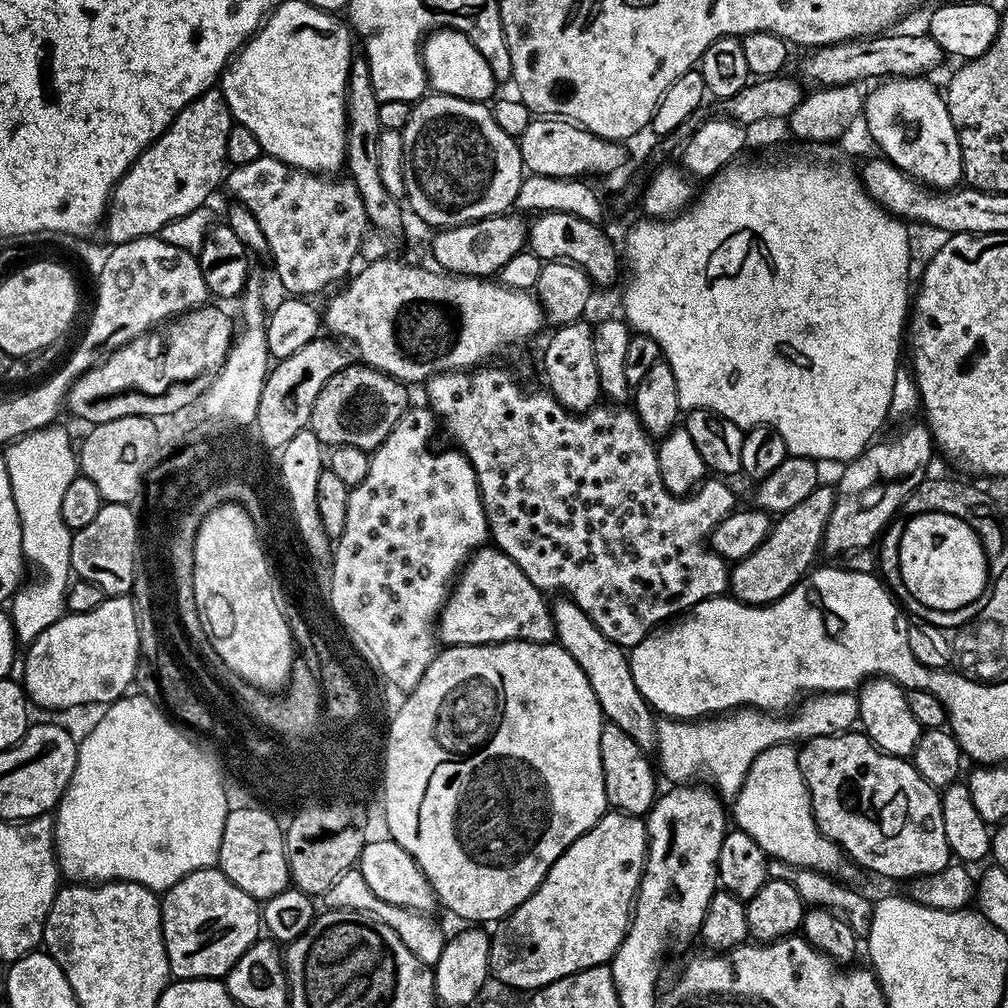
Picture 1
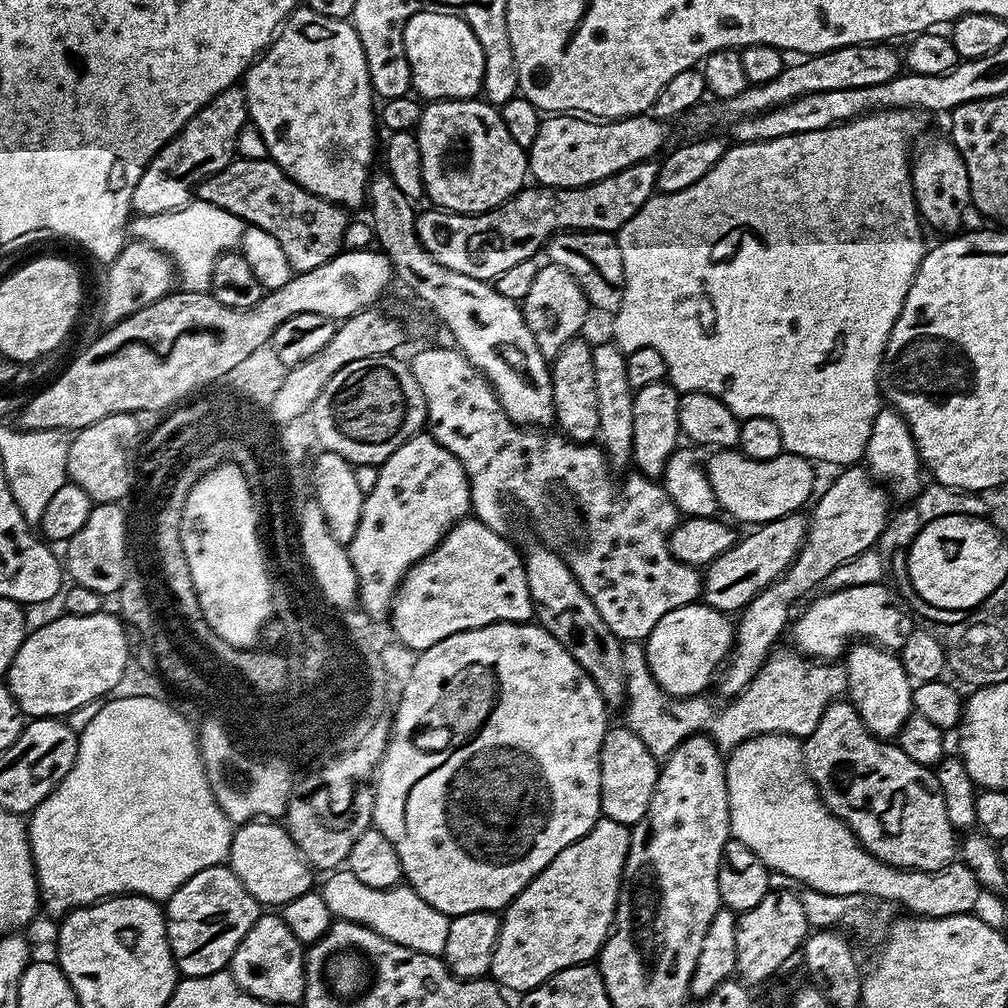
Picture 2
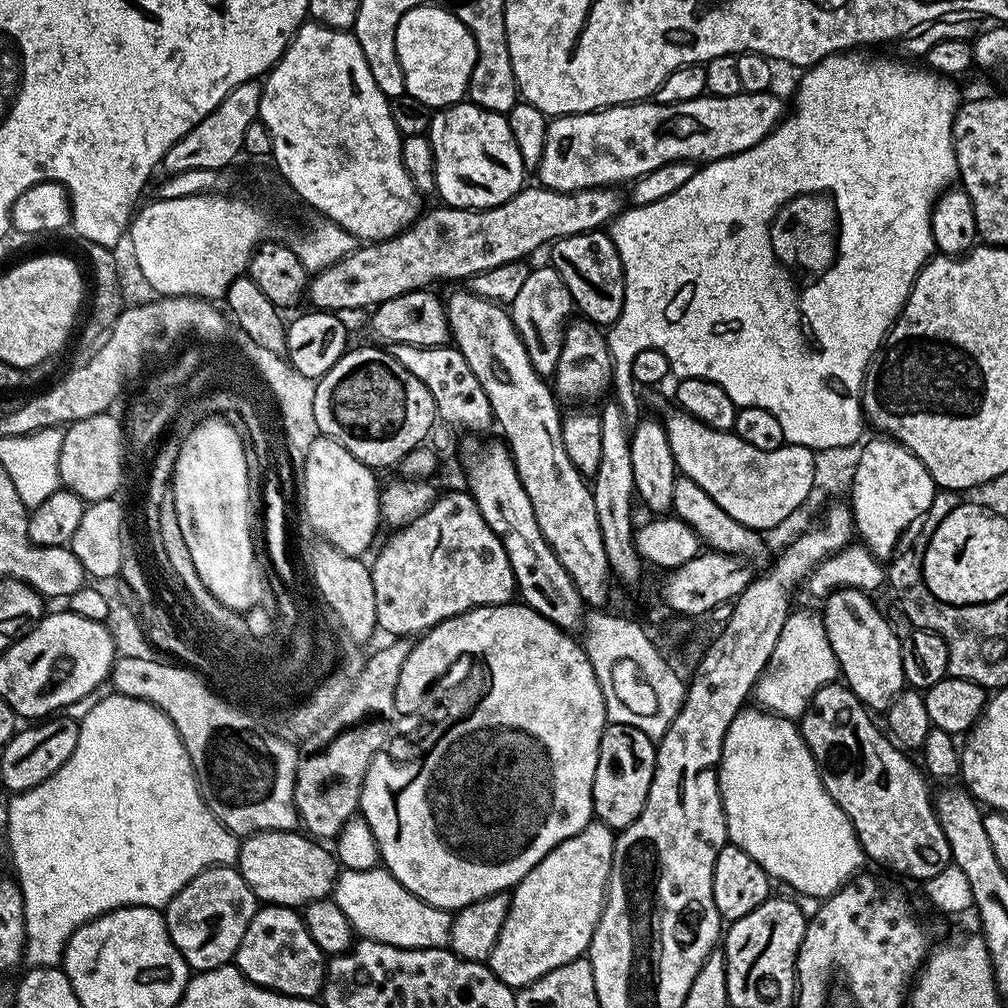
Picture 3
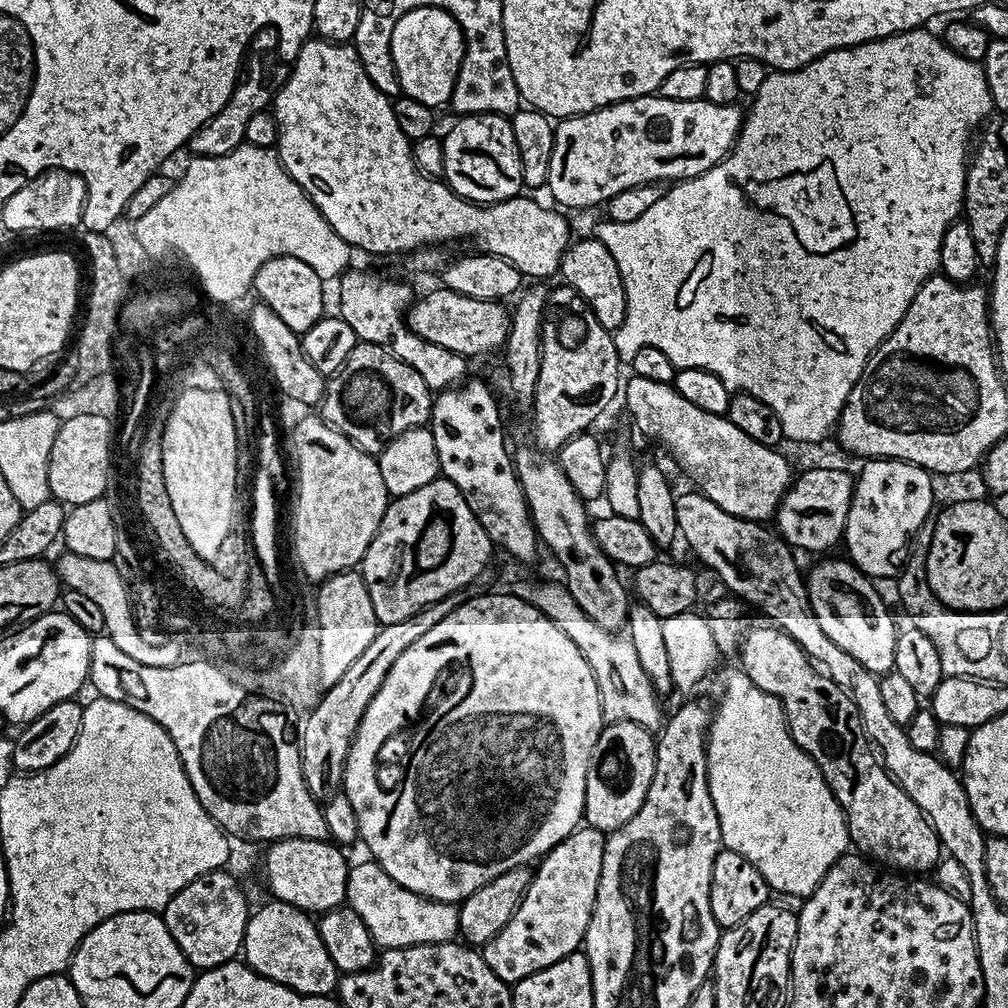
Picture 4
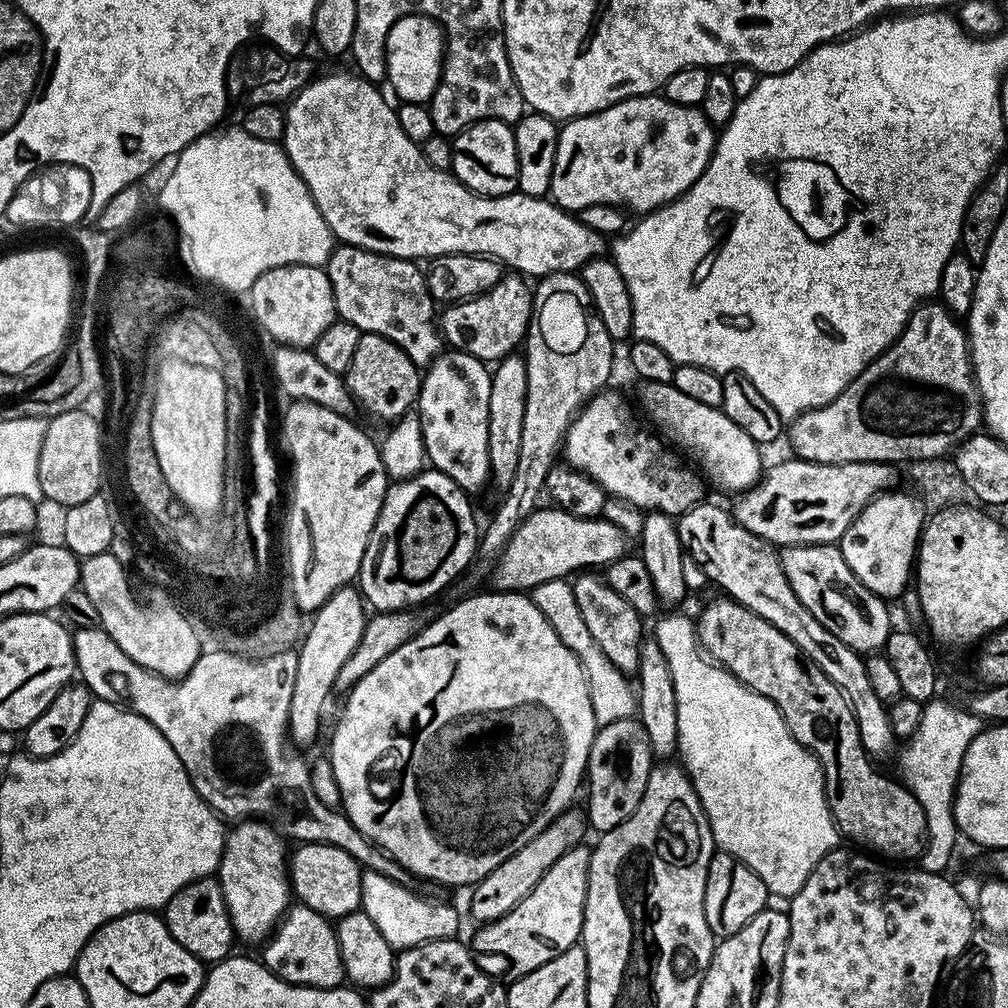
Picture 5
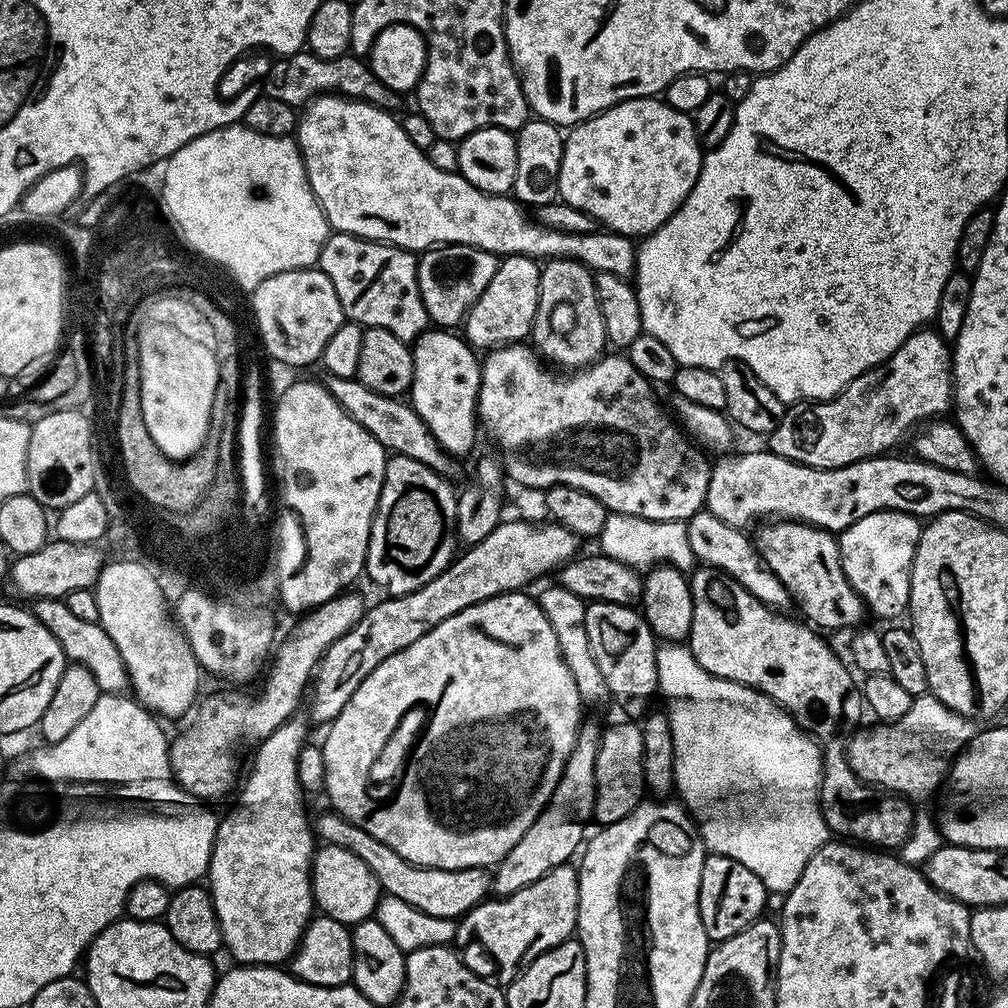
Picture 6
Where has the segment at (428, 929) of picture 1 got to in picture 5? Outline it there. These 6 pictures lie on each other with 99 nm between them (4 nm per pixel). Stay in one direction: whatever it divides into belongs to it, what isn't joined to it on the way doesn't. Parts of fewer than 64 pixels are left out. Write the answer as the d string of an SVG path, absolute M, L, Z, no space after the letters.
M364 872L362 878L362 902L360 907L371 918L374 926L382 933L382 938L390 942L394 950L413 948L431 940L450 940L460 928L460 912L444 900L431 900L419 896L407 888L407 883L391 880L381 872Z

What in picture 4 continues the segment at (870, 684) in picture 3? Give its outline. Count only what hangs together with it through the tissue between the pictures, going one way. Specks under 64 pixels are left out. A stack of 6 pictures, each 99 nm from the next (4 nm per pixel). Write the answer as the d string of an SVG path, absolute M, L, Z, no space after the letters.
M844 558L814 565L812 573L807 573L806 583L814 618L818 618L822 630L826 630L826 638L842 646L850 658L858 658L866 670L877 674L893 671L898 624L892 621L883 598L876 593L872 585L875 583Z

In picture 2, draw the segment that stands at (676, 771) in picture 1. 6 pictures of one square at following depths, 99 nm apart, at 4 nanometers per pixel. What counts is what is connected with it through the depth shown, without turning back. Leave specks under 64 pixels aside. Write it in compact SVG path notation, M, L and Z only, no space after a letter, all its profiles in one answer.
M625 643L623 650L628 708L626 726L642 738L642 746L657 758L667 758L686 737L697 734L711 736L721 750L734 749L752 736L768 736L771 732L806 738L818 726L824 711L848 691L847 667L836 662L821 662L796 650L776 650L739 696L731 697L725 708L715 708L704 694L677 698L663 692L650 674L648 659L639 643Z

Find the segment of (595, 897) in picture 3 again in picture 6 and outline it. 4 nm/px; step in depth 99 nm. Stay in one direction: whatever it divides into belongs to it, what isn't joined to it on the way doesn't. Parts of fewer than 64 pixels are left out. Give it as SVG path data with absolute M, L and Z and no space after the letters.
M571 863L550 870L538 882L530 882L509 896L488 898L472 908L456 925L457 945L469 942L472 932L500 967L501 985L507 986L534 958L546 954L576 932L579 871Z

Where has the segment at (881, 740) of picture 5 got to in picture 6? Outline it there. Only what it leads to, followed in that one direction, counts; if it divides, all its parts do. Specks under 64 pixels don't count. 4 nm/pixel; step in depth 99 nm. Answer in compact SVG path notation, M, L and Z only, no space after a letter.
M707 510L697 512L686 523L690 550L701 565L730 574L730 578L737 580L746 590L750 590L750 594L754 594L754 598L758 598L758 602L768 605L769 608L787 609L790 597L786 586L782 586L782 582L778 582L776 575L764 565L764 559L756 552L755 543L749 537L747 540L741 529L722 522L722 518L714 518L714 514Z

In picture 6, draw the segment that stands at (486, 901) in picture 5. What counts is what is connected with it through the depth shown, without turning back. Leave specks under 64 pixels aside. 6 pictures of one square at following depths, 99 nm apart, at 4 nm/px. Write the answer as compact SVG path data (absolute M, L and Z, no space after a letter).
M585 719L581 723L574 750L570 752L562 778L558 778L558 786L554 786L550 802L544 807L542 814L538 814L534 826L530 826L530 830L522 834L518 846L514 846L514 850L510 850L510 854L506 854L506 858L495 865L491 891L497 897L509 896L530 886L530 882L538 882L538 878L569 863L573 859L571 856L575 857L581 851L589 831L588 823L593 823L596 811L596 759L601 731L601 725L596 725L592 720Z

